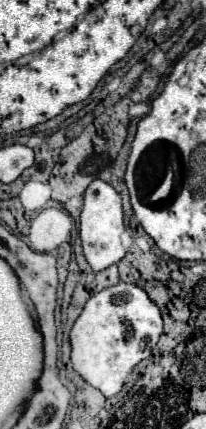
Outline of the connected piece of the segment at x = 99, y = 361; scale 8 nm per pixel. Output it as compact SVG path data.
M118 282L94 294L70 330L74 370L106 398L116 396L132 368L146 360L162 336L162 316L158 306L136 284Z

